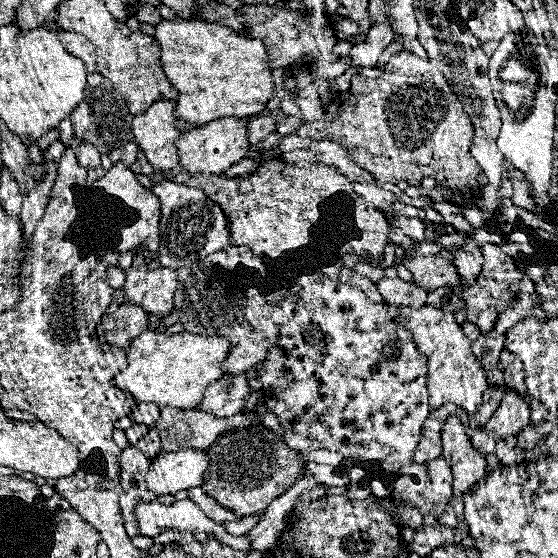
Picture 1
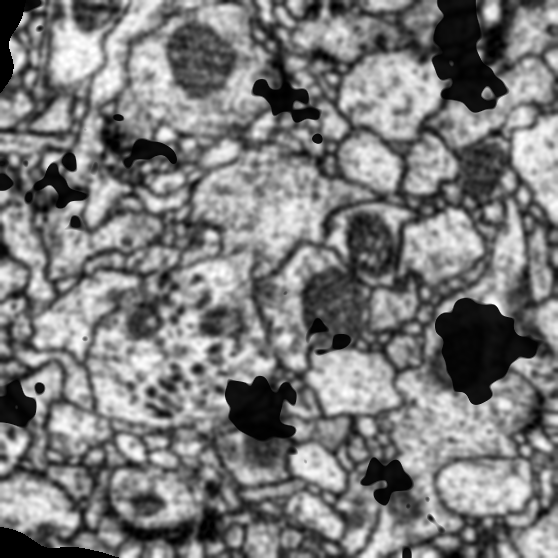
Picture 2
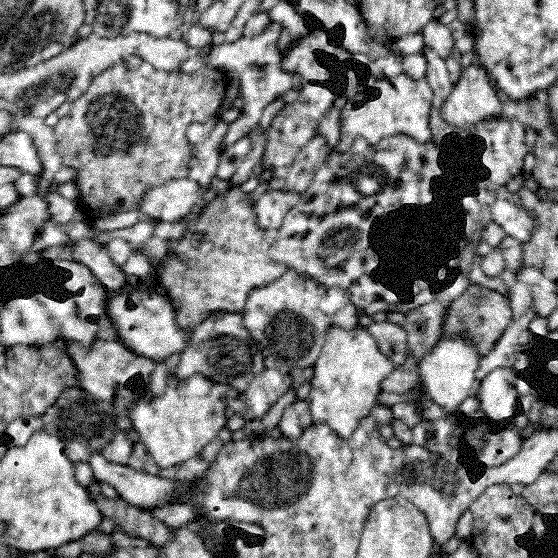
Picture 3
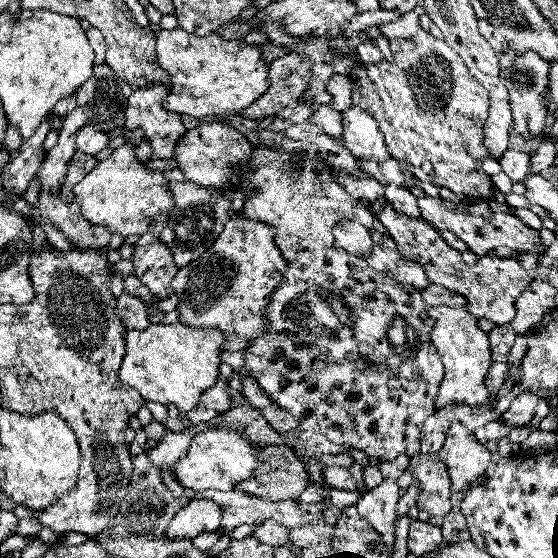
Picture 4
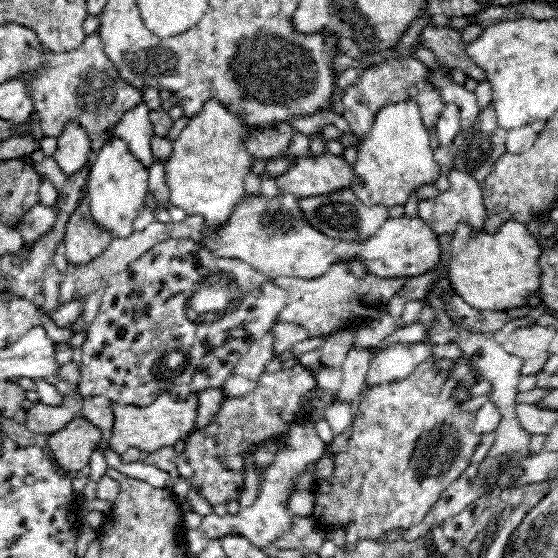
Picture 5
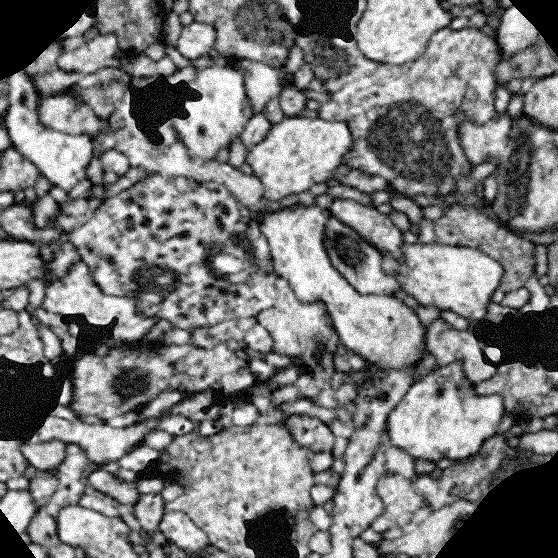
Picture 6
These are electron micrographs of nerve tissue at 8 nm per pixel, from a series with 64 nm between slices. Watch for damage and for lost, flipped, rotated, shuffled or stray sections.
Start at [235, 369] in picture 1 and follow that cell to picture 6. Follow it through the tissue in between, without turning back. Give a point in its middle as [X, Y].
[385, 332]

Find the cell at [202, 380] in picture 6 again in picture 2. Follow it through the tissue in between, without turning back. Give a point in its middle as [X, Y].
[69, 246]

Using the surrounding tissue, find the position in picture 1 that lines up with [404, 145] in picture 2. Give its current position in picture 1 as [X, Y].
[185, 121]

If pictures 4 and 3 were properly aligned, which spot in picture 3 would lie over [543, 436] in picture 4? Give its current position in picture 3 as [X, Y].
[461, 7]

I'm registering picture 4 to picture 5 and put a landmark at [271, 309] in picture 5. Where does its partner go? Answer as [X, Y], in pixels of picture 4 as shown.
[324, 252]

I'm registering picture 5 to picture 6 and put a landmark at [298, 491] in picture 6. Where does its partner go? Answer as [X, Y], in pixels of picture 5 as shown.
[433, 409]

